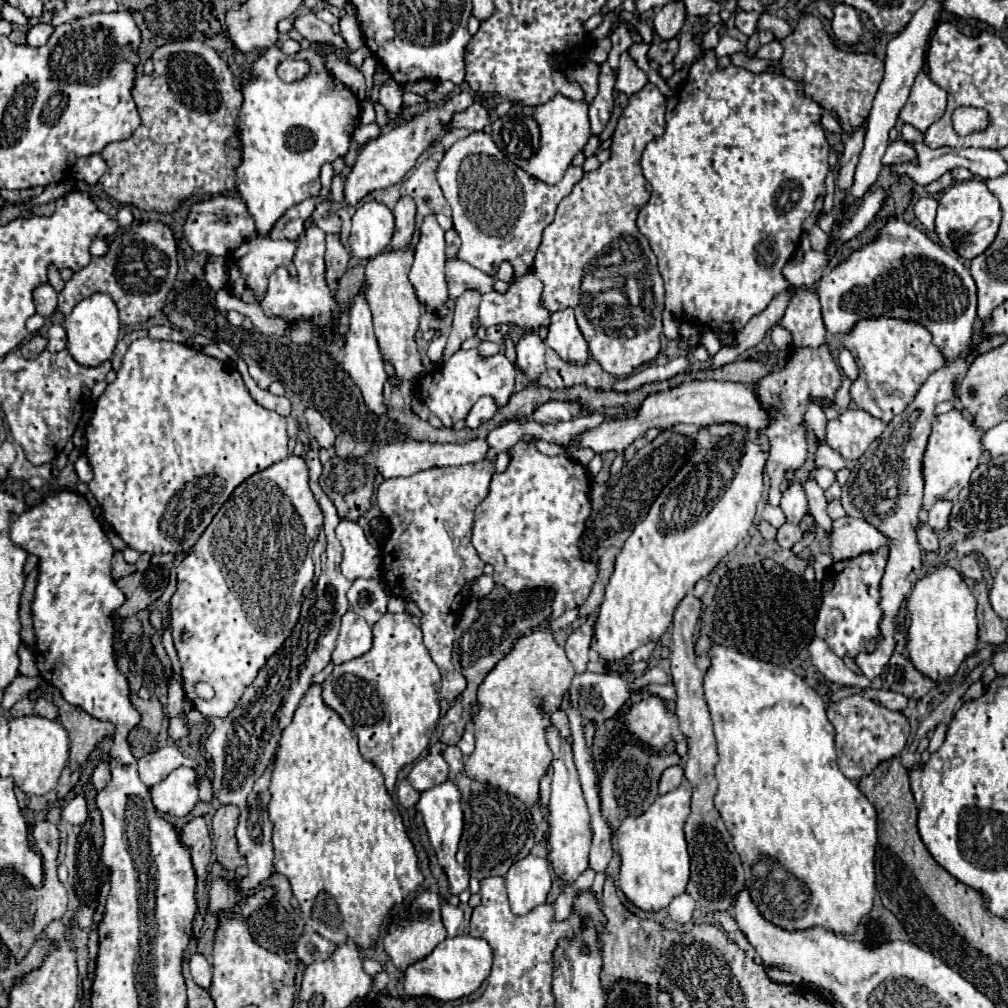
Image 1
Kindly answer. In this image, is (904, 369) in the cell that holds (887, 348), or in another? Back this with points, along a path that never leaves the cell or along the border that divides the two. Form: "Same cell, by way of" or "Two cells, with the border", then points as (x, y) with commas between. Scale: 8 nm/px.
Same cell, by way of (898, 360)

